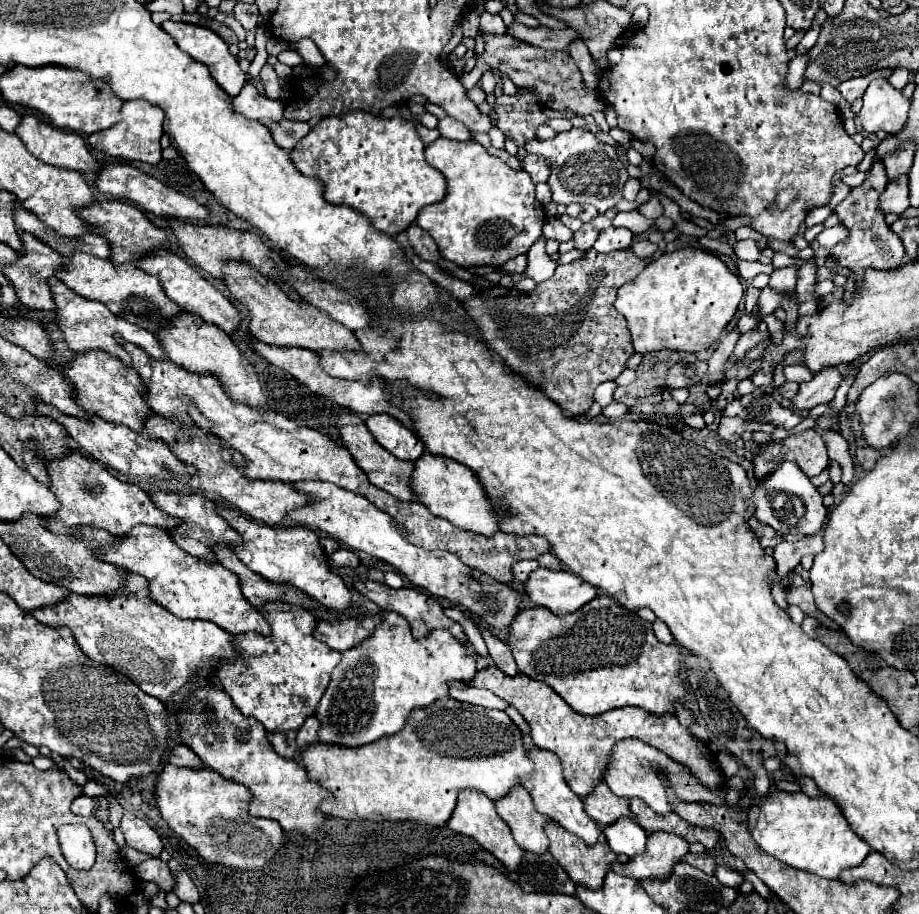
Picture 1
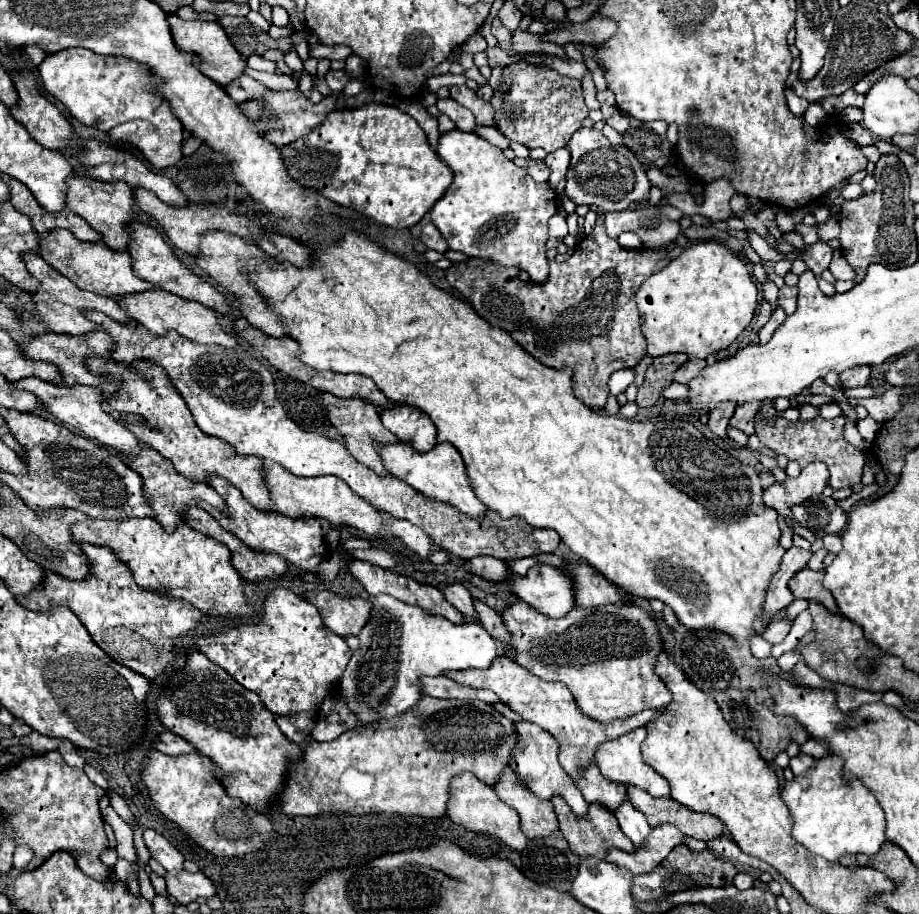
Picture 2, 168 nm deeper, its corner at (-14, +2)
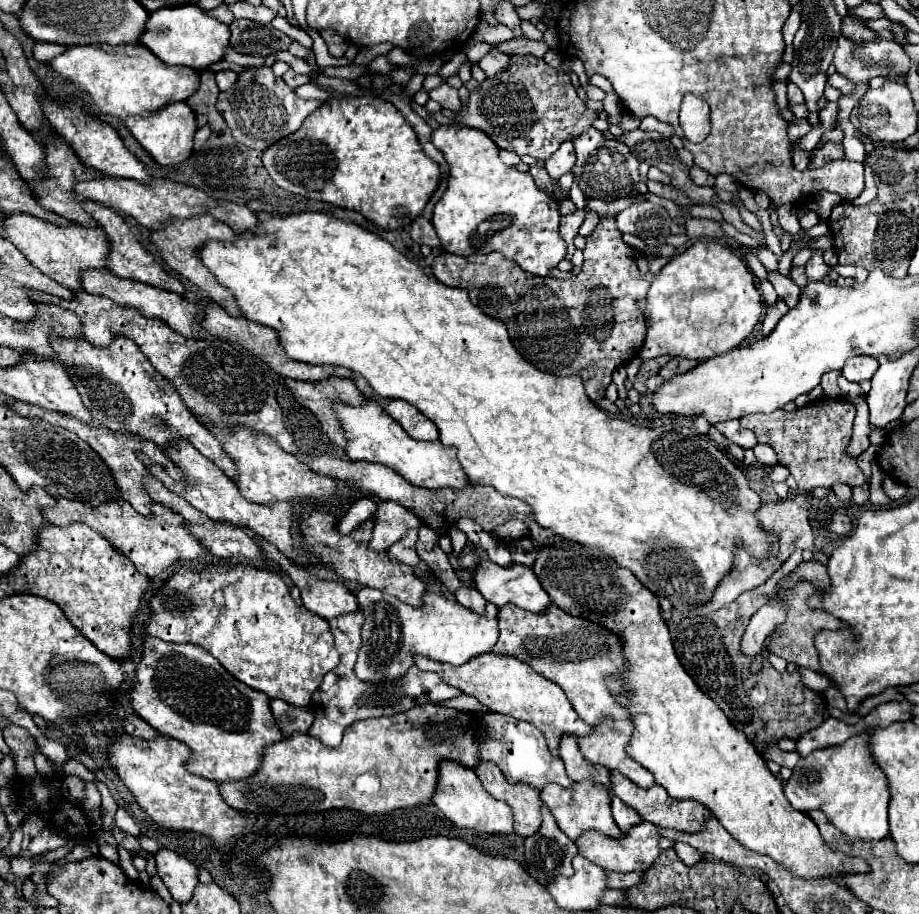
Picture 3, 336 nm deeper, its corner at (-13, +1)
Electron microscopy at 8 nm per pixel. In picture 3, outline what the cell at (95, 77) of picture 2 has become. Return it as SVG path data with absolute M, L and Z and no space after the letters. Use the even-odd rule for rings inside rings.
M89 44L89 46L69 46L69 50L57 58L51 60L51 66L79 92L87 96L89 106L97 114L109 114L115 118L129 118L129 116L145 116L151 114L171 102L185 102L189 96L193 96L199 88L199 72L187 68L187 66L167 66L165 62L159 62L151 50L147 50L143 44L129 46L129 44L119 44L119 46L109 46L109 44Z

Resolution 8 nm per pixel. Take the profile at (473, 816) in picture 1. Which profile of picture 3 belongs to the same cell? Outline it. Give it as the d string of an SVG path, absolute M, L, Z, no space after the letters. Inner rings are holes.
M439 762L439 778L437 778L437 788L433 794L433 804L459 828L471 828L477 832L503 832L503 834L513 834L513 814L511 808L495 800L493 796L487 794L487 790L481 786L477 774L459 764L459 762Z

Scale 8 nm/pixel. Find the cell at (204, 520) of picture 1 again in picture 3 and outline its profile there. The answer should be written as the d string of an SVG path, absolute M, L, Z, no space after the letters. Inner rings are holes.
M15 400L15 402L5 402L5 406L11 408L11 410L15 410L17 414L27 416L27 418L43 418L43 420L47 420L47 422L53 424L53 426L61 426L61 428L67 428L67 430L75 432L83 442L87 442L87 444L103 458L103 462L107 464L107 468L111 470L111 474L113 474L113 478L115 478L115 484L117 484L117 488L119 488L119 494L121 494L123 500L127 500L139 514L151 516L151 504L153 504L153 500L149 498L149 494L147 494L147 490L145 490L145 486L143 486L143 478L145 478L149 472L147 472L145 464L139 460L139 452L147 454L153 462L159 462L161 466L165 466L165 470L167 470L175 480L183 480L183 474L179 474L179 468L177 468L177 466L159 450L159 446L155 446L151 440L145 440L145 438L135 436L135 434L131 434L131 432L127 434L127 432L123 432L123 430L113 432L113 430L109 430L109 428L105 428L105 426L91 426L91 424L85 424L85 422L73 418L73 416L59 414L59 412L53 412L53 410L43 410L43 408L35 406L35 404L29 404L29 402L19 402L19 400Z

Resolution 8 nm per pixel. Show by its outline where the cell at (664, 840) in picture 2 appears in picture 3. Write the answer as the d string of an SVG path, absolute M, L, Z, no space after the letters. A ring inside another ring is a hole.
M645 820L639 822L637 826L633 826L631 830L627 830L623 834L623 838L611 838L601 832L589 830L589 832L583 832L583 836L575 840L575 844L577 844L581 856L595 862L603 870L613 870L613 872L639 872L641 874L657 860L657 856L661 852L657 826L653 826L651 822L645 822Z

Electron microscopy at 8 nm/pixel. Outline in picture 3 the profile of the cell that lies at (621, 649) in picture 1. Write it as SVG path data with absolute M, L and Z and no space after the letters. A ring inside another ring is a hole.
M507 604L499 610L499 640L497 646L493 646L493 652L513 656L559 684L579 718L589 726L595 726L605 716L629 720L627 708L615 702L605 684L607 676L613 676L623 668L621 648L619 636L611 634L603 626L597 626L595 622L567 616L553 604L539 614Z

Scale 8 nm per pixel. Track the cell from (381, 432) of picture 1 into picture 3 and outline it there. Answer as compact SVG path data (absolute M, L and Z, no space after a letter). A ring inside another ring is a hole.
M391 400L385 410L391 418L395 418L403 426L403 430L411 438L415 438L415 440L437 440L437 426L429 418L425 418L419 410L415 410L415 406L411 406L409 402Z

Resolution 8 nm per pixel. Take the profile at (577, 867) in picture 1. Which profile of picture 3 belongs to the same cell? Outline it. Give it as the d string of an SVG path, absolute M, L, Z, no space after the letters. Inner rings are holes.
M583 780L579 784L573 784L573 788L559 788L559 784L547 784L541 790L541 800L553 812L557 826L571 840L577 840L587 830L599 830L607 836L621 836L621 830L615 826L615 820L611 816L611 794L597 782Z

